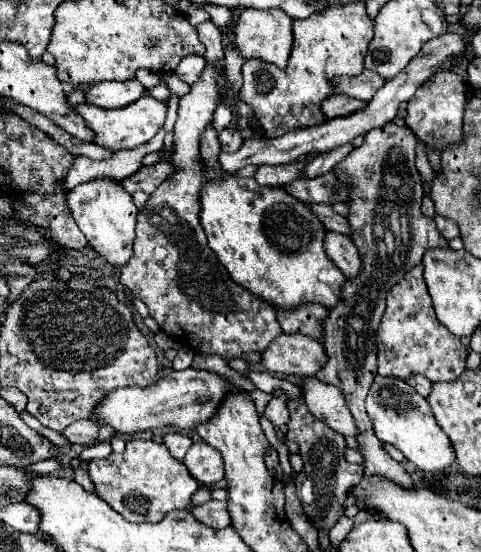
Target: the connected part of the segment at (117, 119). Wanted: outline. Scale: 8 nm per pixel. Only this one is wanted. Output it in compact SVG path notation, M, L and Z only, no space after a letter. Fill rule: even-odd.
M142 97L122 109L100 109L94 105L76 105L74 107L76 113L80 113L80 117L84 117L86 125L90 125L92 129L92 143L100 145L112 153L120 151L120 149L134 149L142 143L148 143L158 129L164 125L166 119L166 105L162 101L156 101L154 97Z

